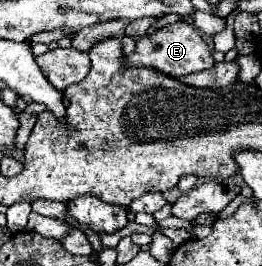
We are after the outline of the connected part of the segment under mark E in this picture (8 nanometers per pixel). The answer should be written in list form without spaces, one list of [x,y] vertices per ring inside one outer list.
[[[178,20],[174,24],[168,24],[164,28],[160,28],[152,38],[144,36],[136,40],[136,52],[132,56],[124,58],[126,66],[144,66],[144,68],[156,68],[168,76],[184,76],[184,74],[192,74],[192,72],[202,72],[206,68],[214,66],[214,58],[212,52],[208,48],[208,44],[200,38],[198,30],[184,22]]]

